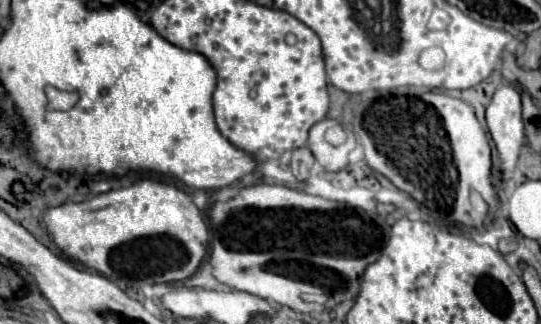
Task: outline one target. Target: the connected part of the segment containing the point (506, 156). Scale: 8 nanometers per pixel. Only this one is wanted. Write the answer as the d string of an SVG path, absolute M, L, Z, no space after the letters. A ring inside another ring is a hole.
M504 82L492 104L486 108L486 122L502 162L502 178L508 180L516 168L520 148L524 144L524 124L520 116L520 92Z

